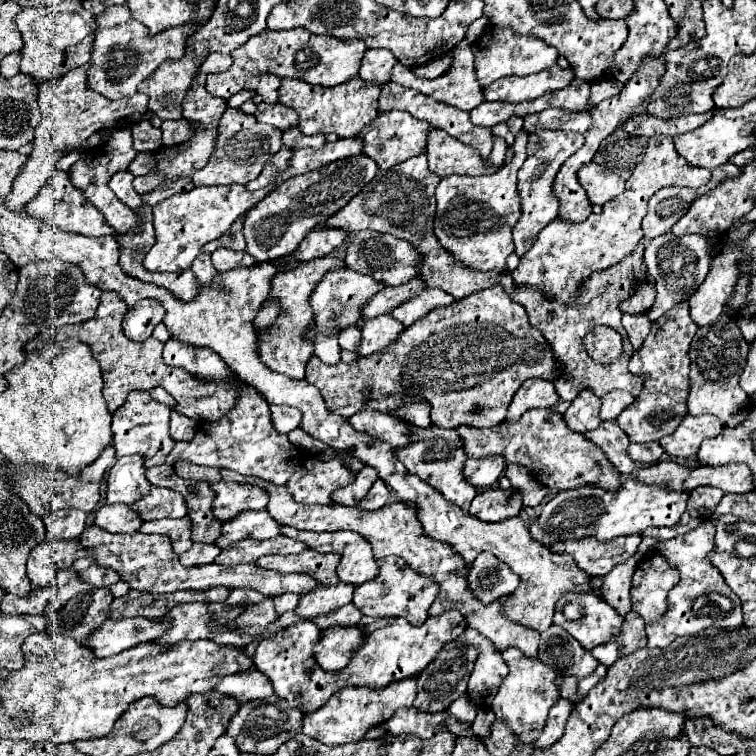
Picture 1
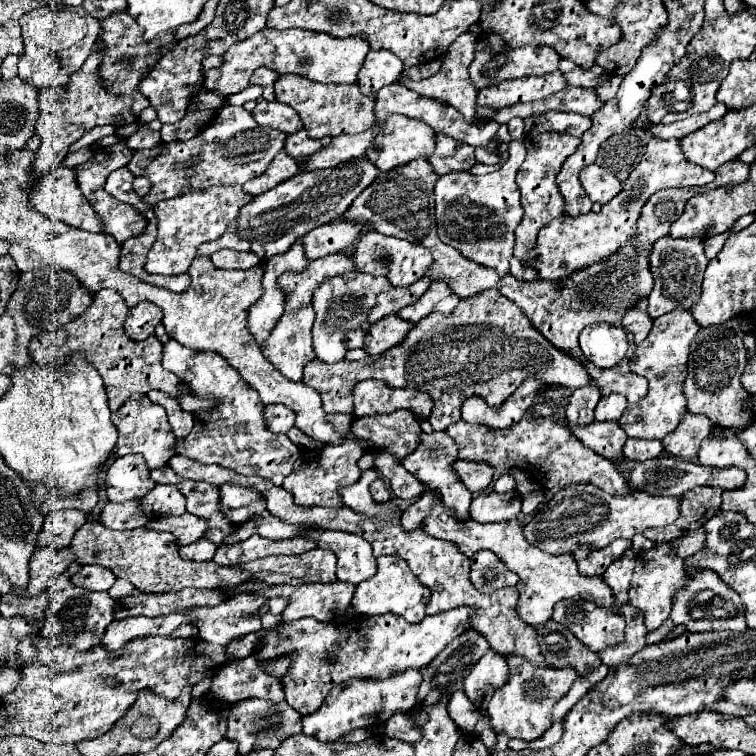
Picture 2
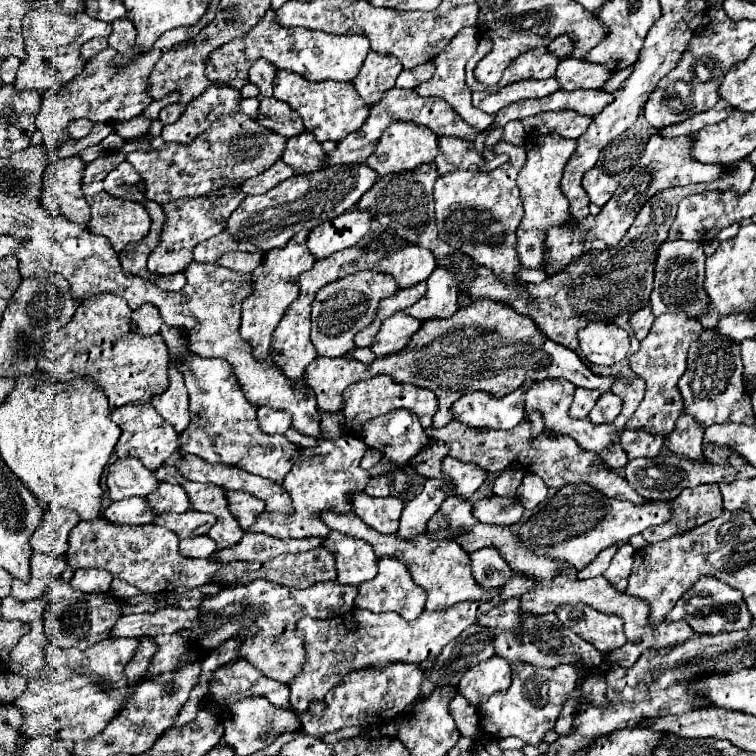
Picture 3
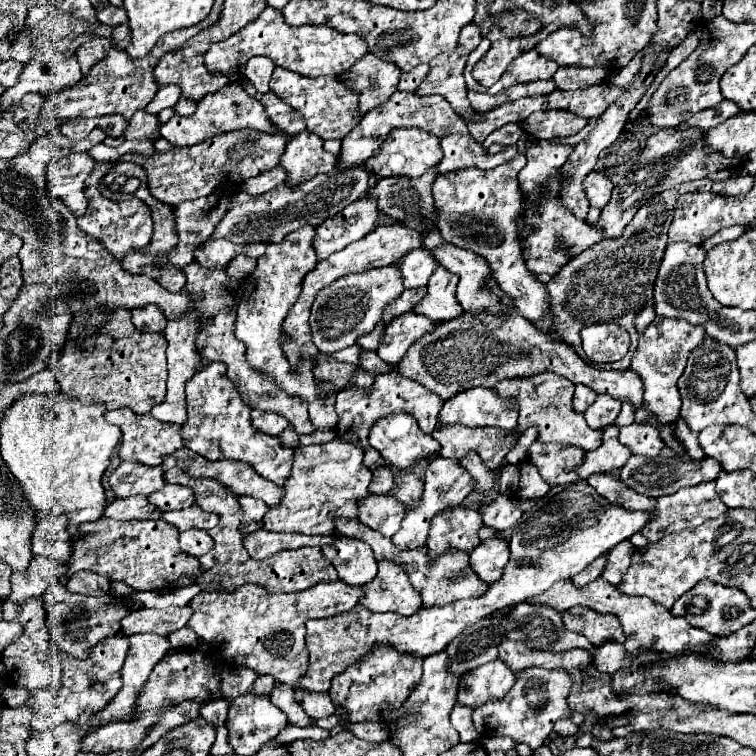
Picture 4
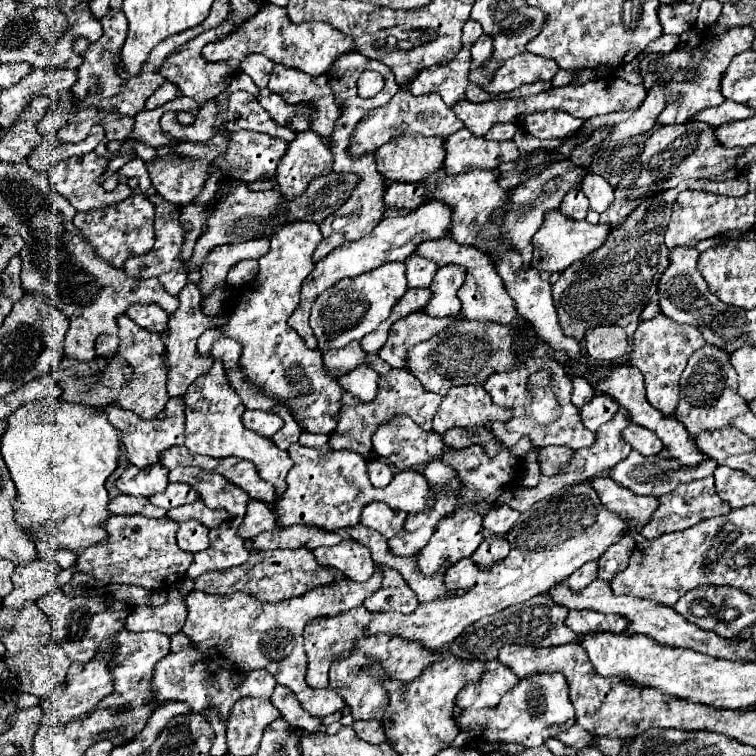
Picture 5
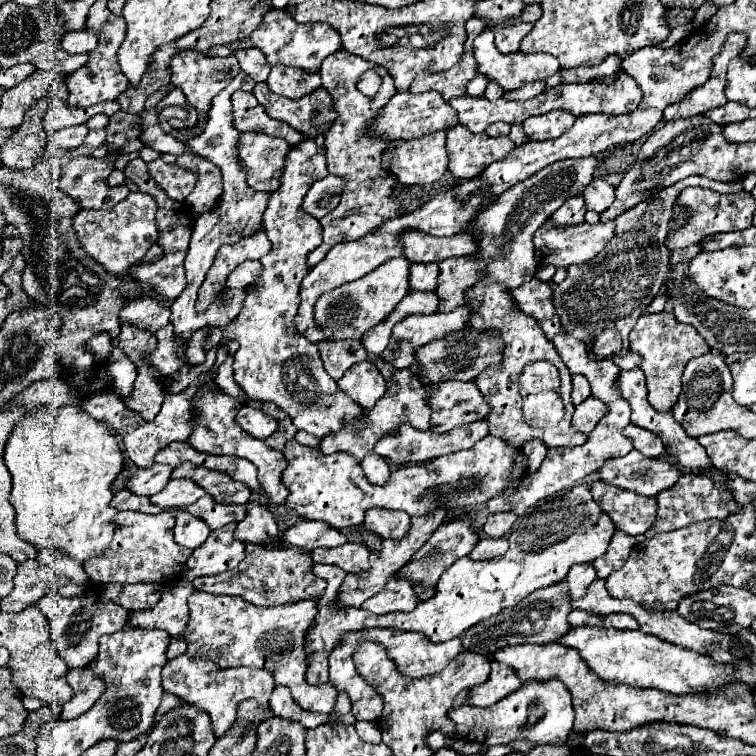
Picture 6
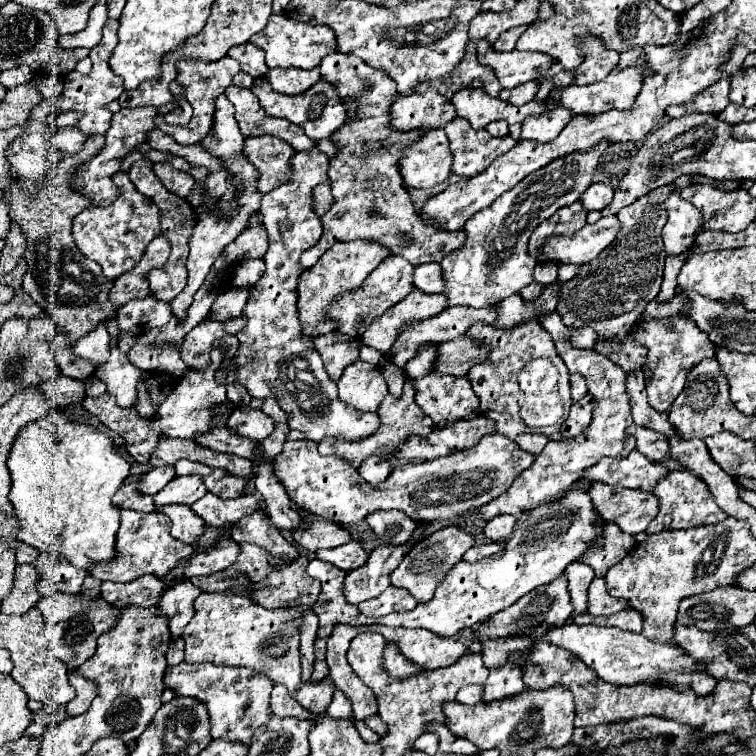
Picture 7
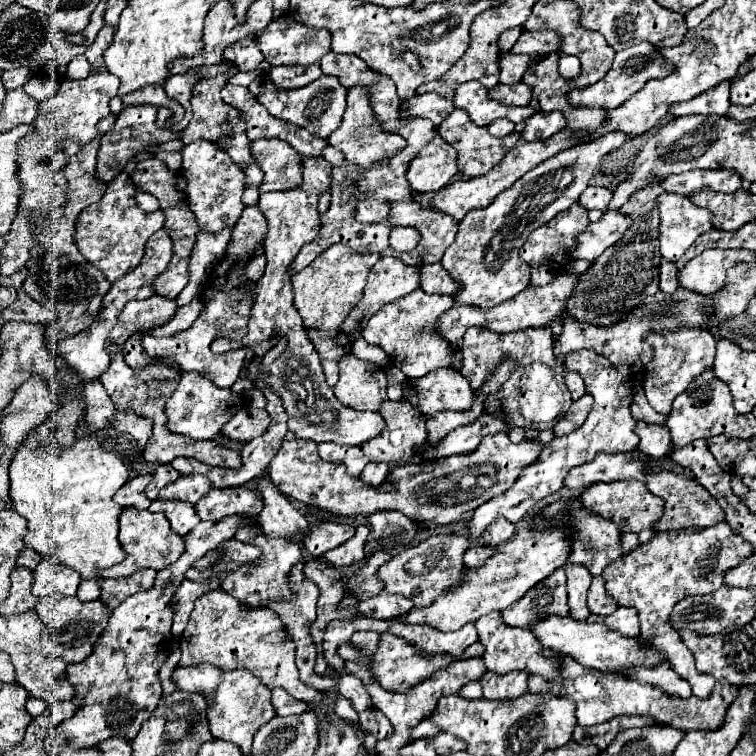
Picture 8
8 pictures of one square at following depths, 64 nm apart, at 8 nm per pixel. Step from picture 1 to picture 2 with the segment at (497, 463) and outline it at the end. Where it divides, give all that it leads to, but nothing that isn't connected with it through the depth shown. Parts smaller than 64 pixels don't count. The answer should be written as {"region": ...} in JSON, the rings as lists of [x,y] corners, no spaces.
{"region":[[[456,460],[452,464],[452,468],[458,474],[460,482],[466,486],[466,490],[472,492],[474,496],[480,494],[494,478],[494,468],[490,468],[486,464],[474,464],[474,462]]]}

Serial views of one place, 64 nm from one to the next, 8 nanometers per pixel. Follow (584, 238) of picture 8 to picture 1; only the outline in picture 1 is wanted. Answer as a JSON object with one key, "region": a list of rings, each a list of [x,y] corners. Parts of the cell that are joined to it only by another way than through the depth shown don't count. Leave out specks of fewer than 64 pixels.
{"region":[[[538,130],[538,132],[530,134],[528,158],[526,158],[524,166],[518,170],[518,194],[520,194],[520,204],[522,204],[522,216],[520,216],[518,224],[514,226],[514,244],[516,244],[518,256],[528,252],[532,248],[538,232],[558,216],[558,198],[554,196],[552,182],[554,182],[560,166],[566,162],[566,158],[572,156],[582,144],[584,144],[584,136],[574,134],[574,132]]]}

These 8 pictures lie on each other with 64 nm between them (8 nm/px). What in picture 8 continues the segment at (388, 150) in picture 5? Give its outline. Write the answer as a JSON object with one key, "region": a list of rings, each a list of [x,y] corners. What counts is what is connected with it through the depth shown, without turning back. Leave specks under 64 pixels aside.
{"region":[[[436,136],[410,162],[406,178],[416,192],[438,192],[458,174],[458,152]]]}

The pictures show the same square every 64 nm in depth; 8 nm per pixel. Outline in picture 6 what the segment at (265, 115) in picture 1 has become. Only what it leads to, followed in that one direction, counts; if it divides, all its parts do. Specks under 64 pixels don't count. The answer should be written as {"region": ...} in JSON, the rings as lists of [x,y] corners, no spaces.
{"region":[[[266,82],[256,84],[252,94],[264,106],[270,118],[290,124],[292,128],[300,130],[306,138],[316,138],[320,134],[326,134],[338,118],[338,112],[334,108],[334,98],[324,86],[316,88],[312,94],[302,96],[300,100],[282,98],[270,92]]]}

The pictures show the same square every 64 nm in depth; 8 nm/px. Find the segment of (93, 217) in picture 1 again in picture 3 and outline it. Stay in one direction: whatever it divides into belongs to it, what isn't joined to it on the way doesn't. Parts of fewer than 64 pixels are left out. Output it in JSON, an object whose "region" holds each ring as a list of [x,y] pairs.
{"region":[[[70,156],[70,158],[60,158],[52,164],[46,166],[44,170],[44,192],[42,192],[42,202],[52,214],[66,214],[72,222],[86,226],[86,220],[90,218],[90,208],[86,208],[86,200],[82,194],[82,174],[84,174],[86,162],[80,156]]]}

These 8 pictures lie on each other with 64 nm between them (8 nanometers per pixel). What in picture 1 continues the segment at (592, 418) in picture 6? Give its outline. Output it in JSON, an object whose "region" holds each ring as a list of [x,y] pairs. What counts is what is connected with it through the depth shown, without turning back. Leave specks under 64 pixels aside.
{"region":[[[614,390],[614,392],[608,392],[604,398],[602,398],[602,406],[600,406],[600,418],[602,420],[616,420],[618,414],[630,406],[634,402],[634,398],[630,398],[628,392],[622,392],[622,390]]]}

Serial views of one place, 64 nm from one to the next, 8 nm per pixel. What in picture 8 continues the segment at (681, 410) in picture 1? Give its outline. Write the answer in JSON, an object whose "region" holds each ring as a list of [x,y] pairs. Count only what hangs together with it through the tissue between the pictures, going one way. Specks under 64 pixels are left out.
{"region":[[[680,328],[678,332],[650,334],[648,340],[654,348],[654,358],[644,368],[644,392],[650,406],[656,412],[668,416],[674,398],[682,394],[706,368],[712,366],[716,340],[708,330],[690,330],[690,328]]]}

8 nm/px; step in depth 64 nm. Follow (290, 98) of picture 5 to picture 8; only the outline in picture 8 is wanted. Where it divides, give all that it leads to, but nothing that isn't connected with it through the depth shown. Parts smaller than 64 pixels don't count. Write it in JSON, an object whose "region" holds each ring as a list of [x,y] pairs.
{"region":[[[312,64],[308,68],[300,68],[300,66],[272,66],[270,70],[270,78],[274,80],[276,88],[302,88],[310,82],[314,82],[318,76],[322,74],[320,64]]]}

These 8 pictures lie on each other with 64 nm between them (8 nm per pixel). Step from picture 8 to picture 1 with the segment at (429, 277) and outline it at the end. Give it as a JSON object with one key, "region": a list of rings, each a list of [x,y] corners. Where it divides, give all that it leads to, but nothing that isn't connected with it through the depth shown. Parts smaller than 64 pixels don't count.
{"region":[[[360,230],[350,236],[350,244],[346,248],[346,266],[360,274],[368,274],[374,280],[382,280],[386,286],[400,286],[410,282],[420,274],[422,256],[420,252],[406,240],[394,238],[390,234],[380,234],[374,230]]]}

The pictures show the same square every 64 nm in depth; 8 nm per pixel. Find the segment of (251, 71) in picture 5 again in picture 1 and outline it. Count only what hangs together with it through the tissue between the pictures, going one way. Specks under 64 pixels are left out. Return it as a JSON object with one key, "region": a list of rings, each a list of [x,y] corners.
{"region":[[[258,74],[258,76],[252,76],[246,84],[244,84],[244,88],[248,88],[248,90],[256,90],[262,98],[264,98],[264,102],[276,102],[276,98],[278,98],[278,84],[280,84],[280,80],[278,80],[278,76],[272,76],[272,74]]]}

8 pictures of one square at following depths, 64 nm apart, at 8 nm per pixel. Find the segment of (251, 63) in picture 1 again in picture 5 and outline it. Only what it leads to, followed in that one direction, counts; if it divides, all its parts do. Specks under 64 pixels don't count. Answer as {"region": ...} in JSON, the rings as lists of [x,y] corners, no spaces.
{"region":[[[266,4],[238,32],[232,32],[230,36],[226,36],[222,40],[206,44],[202,50],[202,56],[208,62],[230,60],[230,64],[234,64],[238,68],[238,60],[242,60],[242,56],[246,56],[250,52],[258,52],[258,54],[268,56],[276,64],[284,64],[288,68],[302,70],[310,76],[320,76],[320,74],[328,72],[332,60],[338,58],[338,54],[344,54],[350,50],[352,50],[350,40],[346,40],[346,36],[342,36],[342,32],[338,32],[330,24],[324,24],[324,22],[294,24],[294,22],[290,22],[284,8]]]}

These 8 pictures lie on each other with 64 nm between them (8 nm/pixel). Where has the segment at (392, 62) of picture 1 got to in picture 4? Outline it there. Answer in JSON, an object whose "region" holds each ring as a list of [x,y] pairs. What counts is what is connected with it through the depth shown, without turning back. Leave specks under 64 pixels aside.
{"region":[[[366,54],[342,72],[338,80],[360,94],[358,112],[368,112],[368,106],[384,104],[396,92],[400,72],[396,64],[380,60],[374,54]]]}

